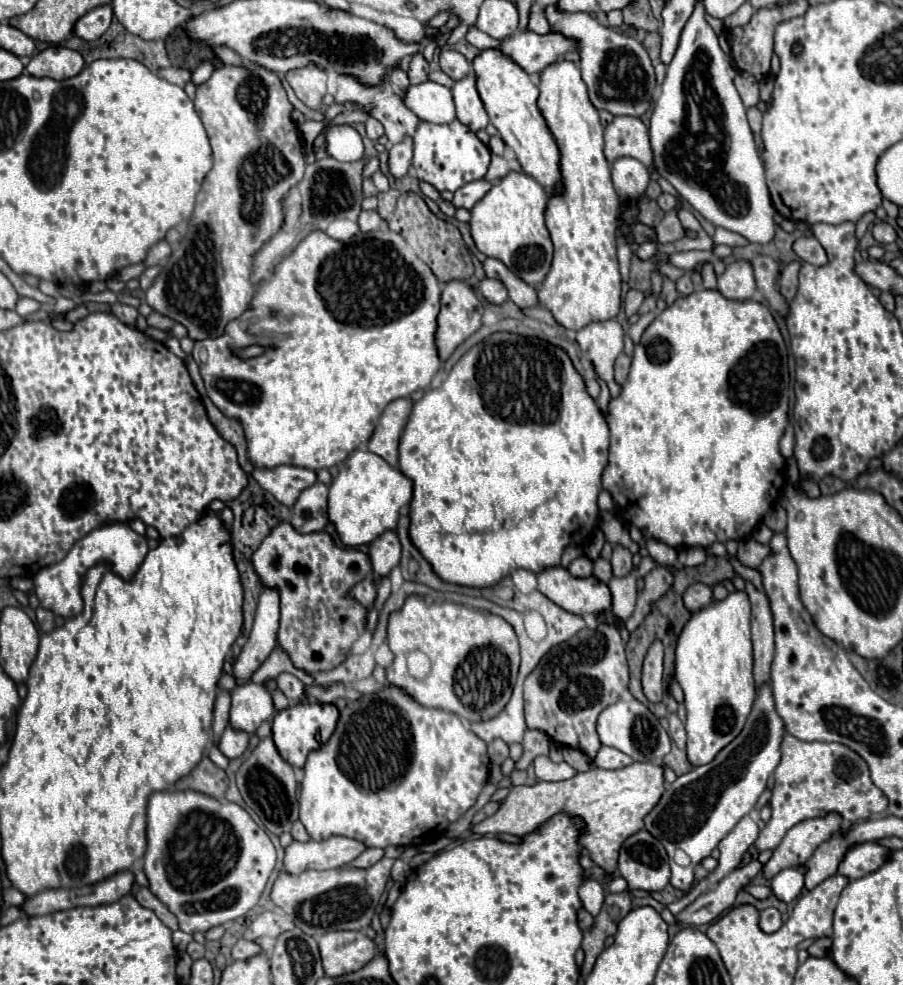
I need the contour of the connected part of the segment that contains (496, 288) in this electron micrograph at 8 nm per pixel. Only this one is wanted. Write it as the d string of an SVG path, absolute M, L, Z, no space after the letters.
M483 278L477 284L477 294L485 298L489 304L503 304L507 300L507 288L503 286L501 280L493 280L493 278Z

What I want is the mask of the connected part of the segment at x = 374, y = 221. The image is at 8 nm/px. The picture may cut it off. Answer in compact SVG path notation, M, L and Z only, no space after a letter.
M361 212L361 214L359 214L357 224L359 224L361 232L365 232L365 234L367 234L367 232L373 232L373 230L377 230L377 228L379 228L381 218L379 218L379 214L377 214L377 212Z

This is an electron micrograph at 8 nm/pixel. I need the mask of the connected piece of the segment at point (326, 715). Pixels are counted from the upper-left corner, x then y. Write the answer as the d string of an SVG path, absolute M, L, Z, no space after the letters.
M309 702L309 704L297 704L297 706L289 706L285 710L279 710L273 718L273 742L279 750L279 754L283 756L283 760L287 760L291 766L303 768L307 754L315 748L319 748L319 744L325 744L331 736L331 732L335 730L339 712L335 708L335 704L319 704L319 702Z

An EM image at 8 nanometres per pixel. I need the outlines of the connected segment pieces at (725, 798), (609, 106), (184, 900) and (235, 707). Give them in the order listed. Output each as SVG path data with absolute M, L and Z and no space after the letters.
M763 684L763 688L759 688L757 692L755 704L741 734L731 744L727 744L713 758L713 762L695 766L691 768L691 772L677 776L669 790L663 792L655 808L643 818L645 830L653 834L669 854L671 884L675 888L687 890L695 878L695 866L679 866L673 862L675 850L683 850L691 858L691 864L699 864L711 854L719 840L727 836L727 832L731 832L731 828L753 810L755 802L765 790L767 778L779 764L779 744L783 740L783 734L785 726L775 712L771 686Z
M549 6L547 20L551 28L559 28L565 36L579 40L579 68L597 110L607 110L613 116L643 116L651 108L657 80L651 58L637 38L627 38L585 12L563 16L563 12L555 12L555 6Z
M163 790L149 796L145 874L151 882L151 892L171 908L183 932L207 932L213 926L247 914L259 902L275 870L275 862L275 846L267 832L239 804L217 800L195 790Z
M247 682L231 692L229 724L237 730L245 730L253 734L261 722L273 716L273 712L275 706L271 692L263 684Z

